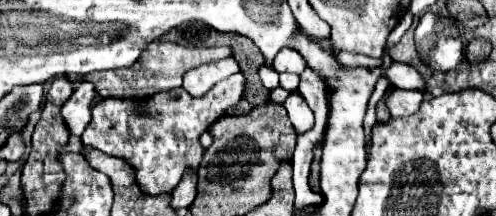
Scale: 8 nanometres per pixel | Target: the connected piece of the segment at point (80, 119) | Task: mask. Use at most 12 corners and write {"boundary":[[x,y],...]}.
{"boundary":[[77,82],[73,96],[63,104],[61,114],[73,136],[89,126],[87,112],[95,86]]}

